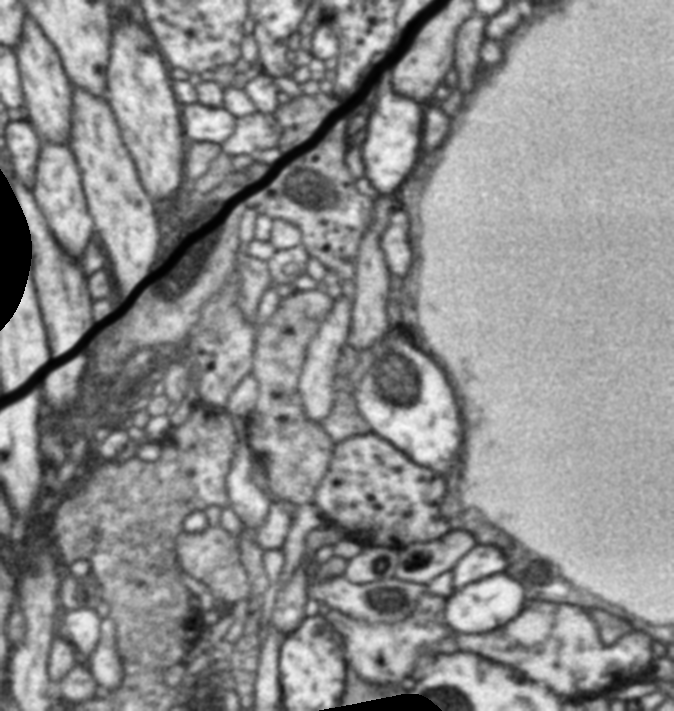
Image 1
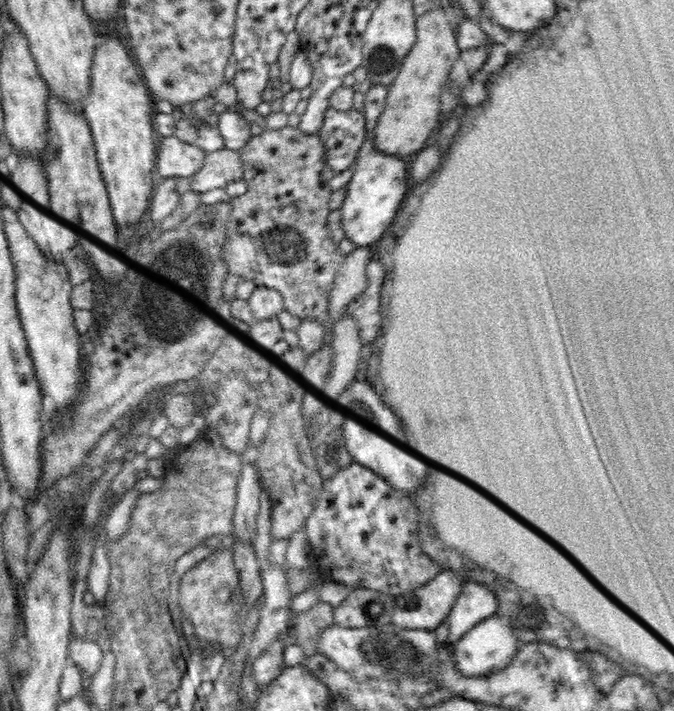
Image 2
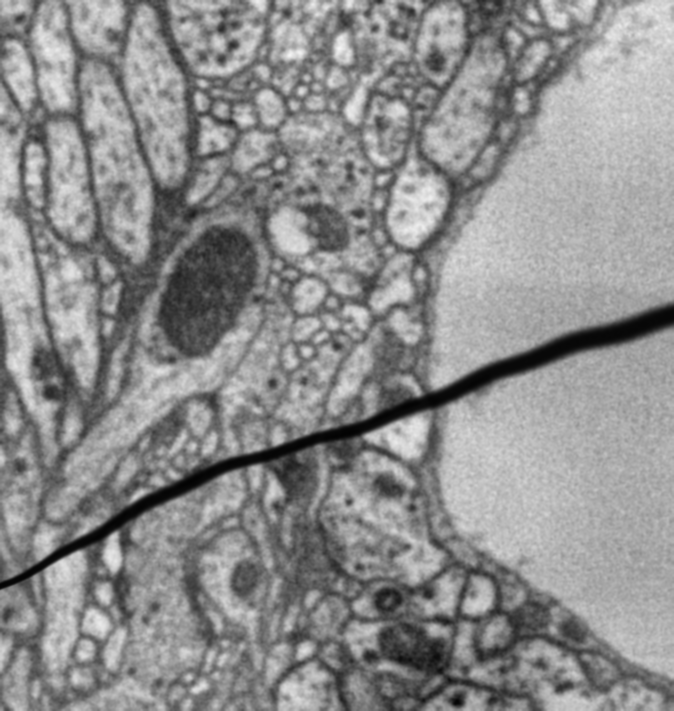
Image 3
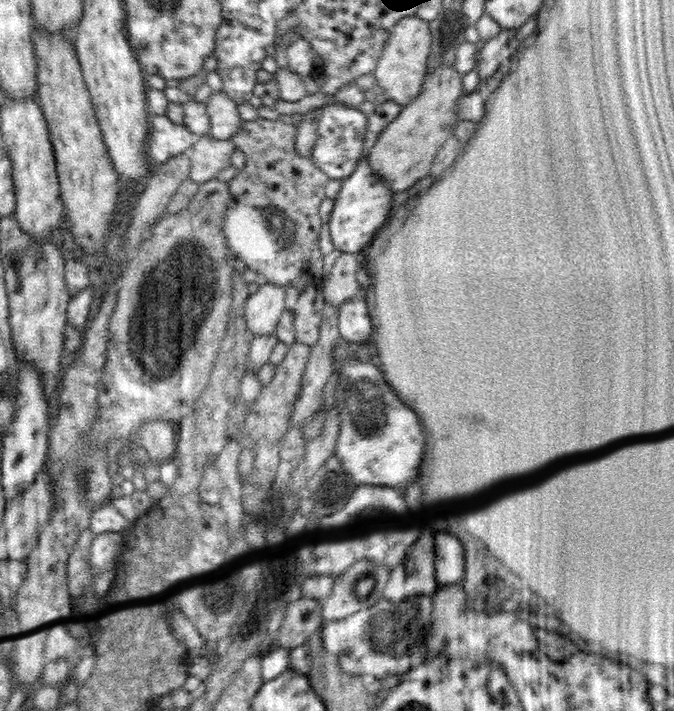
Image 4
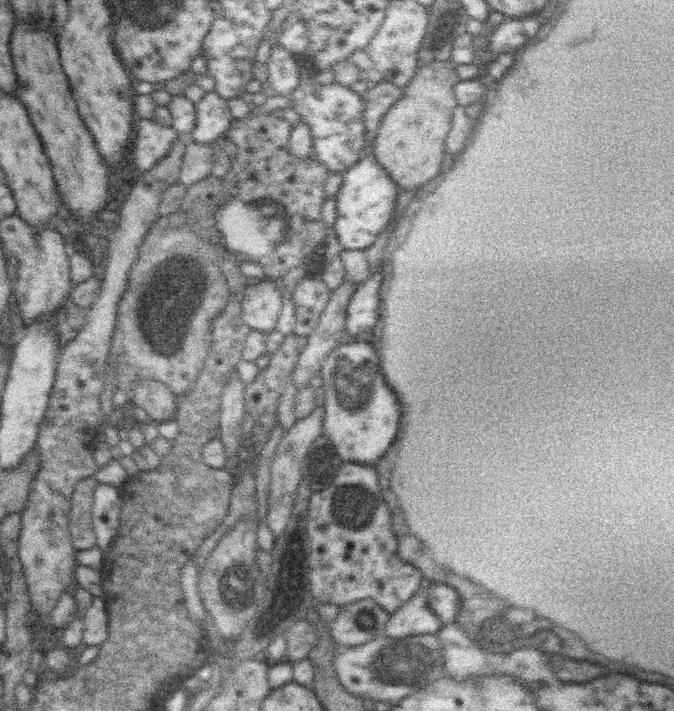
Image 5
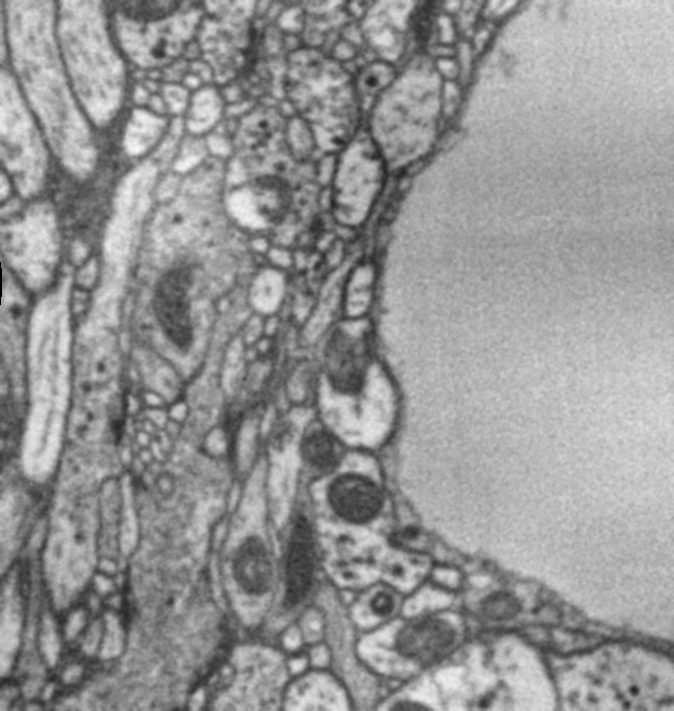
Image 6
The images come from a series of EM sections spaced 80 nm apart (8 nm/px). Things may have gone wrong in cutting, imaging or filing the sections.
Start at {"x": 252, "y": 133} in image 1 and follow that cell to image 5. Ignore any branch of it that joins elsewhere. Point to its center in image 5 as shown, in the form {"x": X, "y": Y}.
{"x": 198, "y": 161}

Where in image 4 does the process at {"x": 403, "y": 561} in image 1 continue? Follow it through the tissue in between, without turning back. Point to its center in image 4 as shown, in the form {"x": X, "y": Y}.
{"x": 416, "y": 573}

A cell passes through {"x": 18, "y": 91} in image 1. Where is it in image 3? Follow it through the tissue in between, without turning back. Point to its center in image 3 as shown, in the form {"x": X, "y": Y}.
{"x": 15, "y": 64}

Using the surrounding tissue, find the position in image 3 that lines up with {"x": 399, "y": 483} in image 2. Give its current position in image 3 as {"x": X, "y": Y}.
{"x": 411, "y": 468}

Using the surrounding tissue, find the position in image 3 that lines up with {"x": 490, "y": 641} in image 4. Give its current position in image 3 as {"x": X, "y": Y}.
{"x": 522, "y": 662}

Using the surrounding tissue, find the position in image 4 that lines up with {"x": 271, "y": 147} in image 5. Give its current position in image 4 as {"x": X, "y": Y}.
{"x": 276, "y": 153}

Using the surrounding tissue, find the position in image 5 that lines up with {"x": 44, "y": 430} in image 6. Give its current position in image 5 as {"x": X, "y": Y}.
{"x": 16, "y": 435}

